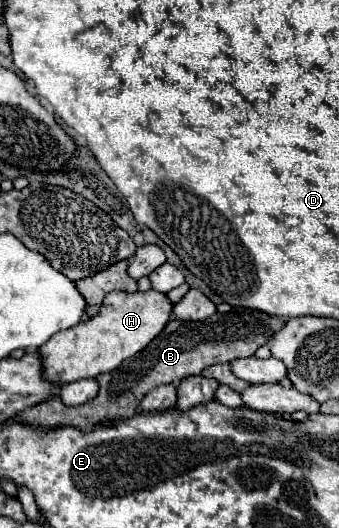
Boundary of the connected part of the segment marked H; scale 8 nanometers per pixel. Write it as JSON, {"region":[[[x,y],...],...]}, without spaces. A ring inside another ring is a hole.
{"region":[[[112,291],[104,297],[96,317],[80,321],[80,325],[68,331],[60,331],[44,347],[40,347],[40,353],[44,355],[44,377],[62,385],[80,379],[94,379],[102,373],[114,371],[124,359],[148,347],[148,343],[152,343],[152,339],[164,331],[170,315],[172,301],[160,291]]]}

